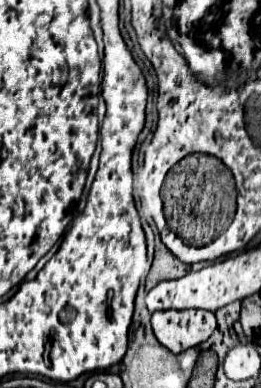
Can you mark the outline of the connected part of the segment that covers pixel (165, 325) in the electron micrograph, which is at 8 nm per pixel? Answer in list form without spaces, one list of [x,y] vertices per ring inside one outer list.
[[[201,309],[155,311],[151,315],[151,327],[157,341],[177,355],[207,341],[217,329],[217,321],[211,311]]]

